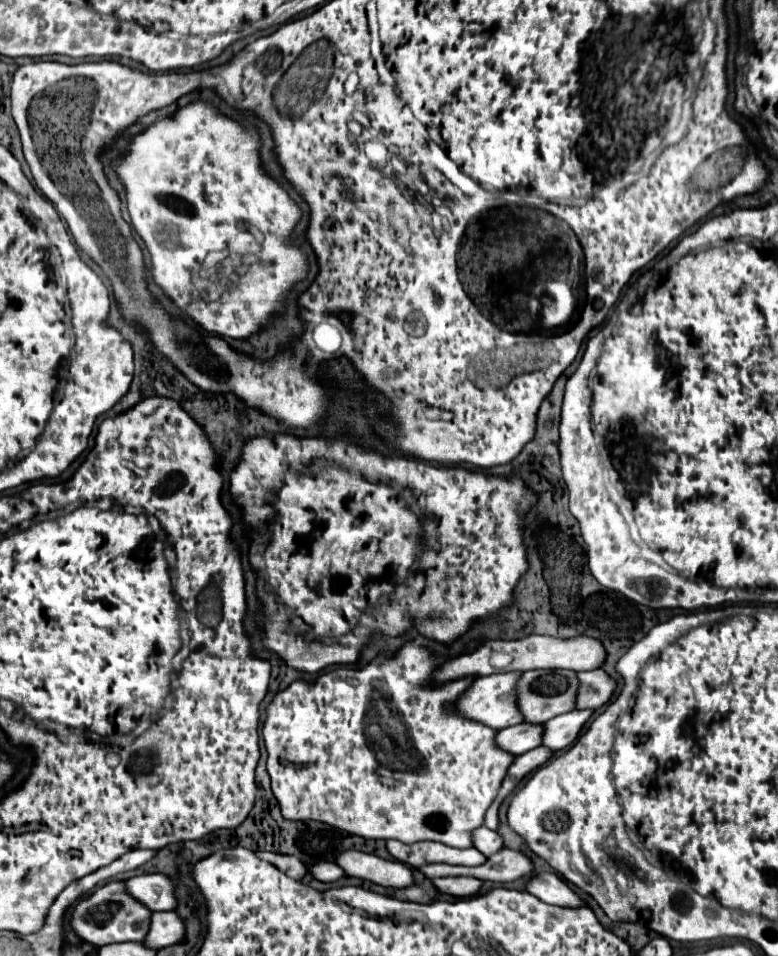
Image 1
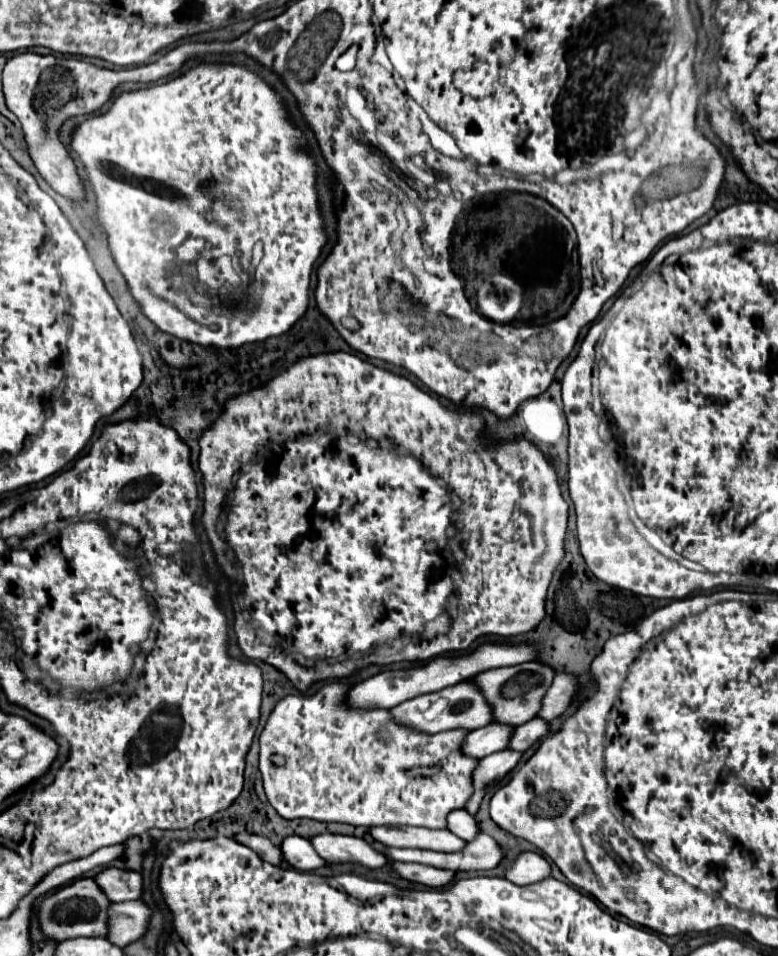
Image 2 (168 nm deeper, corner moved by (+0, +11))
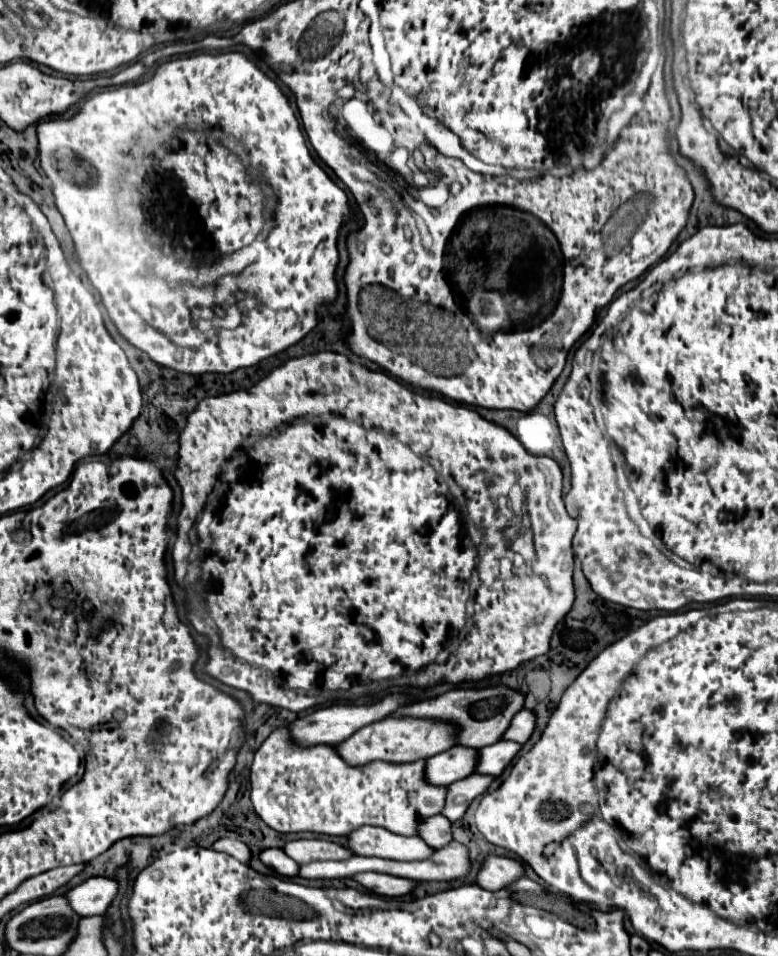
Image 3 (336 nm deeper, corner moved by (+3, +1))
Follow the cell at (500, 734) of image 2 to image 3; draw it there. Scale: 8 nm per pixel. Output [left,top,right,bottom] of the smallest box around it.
[425,749,473,787]

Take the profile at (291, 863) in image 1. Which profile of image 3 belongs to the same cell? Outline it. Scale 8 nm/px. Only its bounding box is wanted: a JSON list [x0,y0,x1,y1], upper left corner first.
[211,839,251,863]

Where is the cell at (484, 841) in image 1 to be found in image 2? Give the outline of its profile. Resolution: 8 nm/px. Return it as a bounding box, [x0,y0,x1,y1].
[448,809,480,841]

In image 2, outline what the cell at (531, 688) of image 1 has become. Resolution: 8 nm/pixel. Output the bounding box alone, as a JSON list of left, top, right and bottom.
[472,661,556,727]

